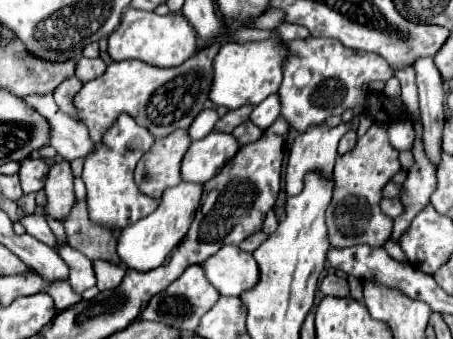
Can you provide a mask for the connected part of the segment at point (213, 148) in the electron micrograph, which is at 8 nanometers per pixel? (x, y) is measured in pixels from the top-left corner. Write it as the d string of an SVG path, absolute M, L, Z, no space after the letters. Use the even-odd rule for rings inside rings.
M211 132L205 138L193 142L181 162L181 180L205 184L237 154L239 146L231 134Z

